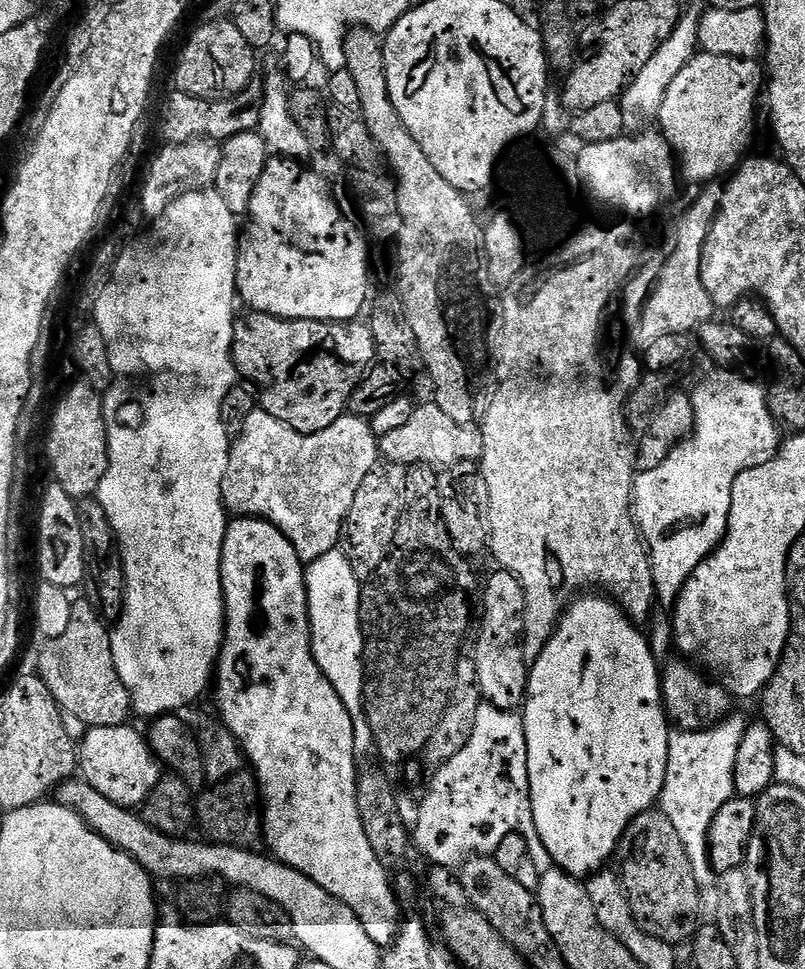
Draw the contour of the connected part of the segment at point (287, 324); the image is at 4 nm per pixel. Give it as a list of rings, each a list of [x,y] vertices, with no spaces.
[[[249,311],[247,315],[241,315],[235,321],[232,361],[239,375],[248,379],[247,383],[258,393],[259,411],[278,418],[278,422],[304,436],[326,430],[339,416],[345,415],[350,394],[378,360],[369,325],[330,320],[284,320],[268,312]]]

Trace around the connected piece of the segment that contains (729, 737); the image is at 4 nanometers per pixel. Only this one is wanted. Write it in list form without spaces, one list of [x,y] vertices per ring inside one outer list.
[[[718,723],[712,728],[704,728],[698,733],[699,738],[694,738],[691,732],[673,731],[668,738],[668,761],[666,762],[666,780],[660,791],[658,801],[659,811],[666,814],[666,818],[670,818],[670,822],[674,822],[674,830],[678,830],[678,838],[682,838],[682,846],[685,849],[707,847],[707,837],[710,826],[714,822],[714,818],[718,814],[718,810],[722,810],[722,806],[726,806],[726,802],[733,799],[735,786],[734,774],[735,759],[738,755],[738,746],[742,742],[744,728],[724,728],[723,723]]]

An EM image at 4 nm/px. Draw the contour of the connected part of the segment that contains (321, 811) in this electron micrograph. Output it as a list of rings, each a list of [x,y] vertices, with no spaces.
[[[241,516],[233,519],[228,525],[222,546],[220,559],[220,577],[224,591],[224,642],[220,645],[220,659],[214,669],[214,688],[216,684],[216,704],[220,707],[219,719],[229,728],[230,734],[240,744],[243,755],[250,761],[251,771],[254,773],[259,791],[262,793],[262,836],[273,848],[275,859],[282,864],[302,874],[309,876],[314,882],[350,908],[361,920],[362,926],[381,949],[387,949],[398,935],[398,925],[401,923],[401,905],[394,891],[393,881],[390,879],[389,869],[382,862],[378,862],[378,854],[370,850],[370,838],[366,838],[366,830],[362,826],[362,818],[358,810],[356,797],[356,724],[348,713],[348,704],[335,692],[335,683],[324,676],[316,665],[312,656],[314,637],[308,625],[308,591],[304,585],[306,571],[305,561],[298,558],[294,546],[280,532],[276,525],[268,520],[257,520],[254,516]]]

